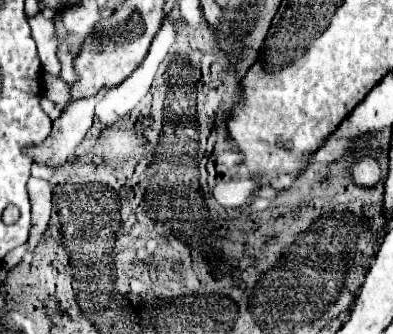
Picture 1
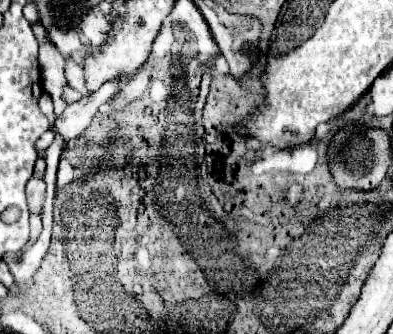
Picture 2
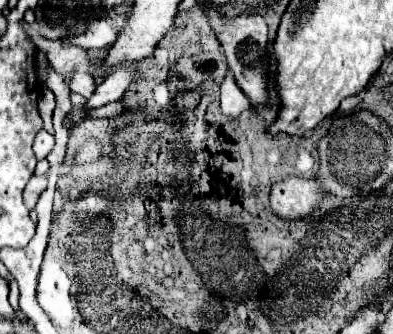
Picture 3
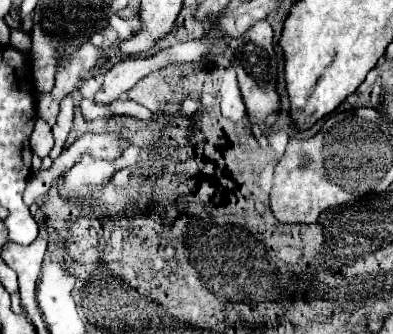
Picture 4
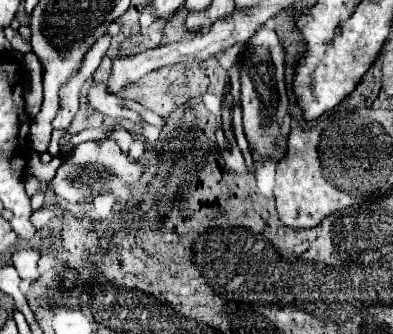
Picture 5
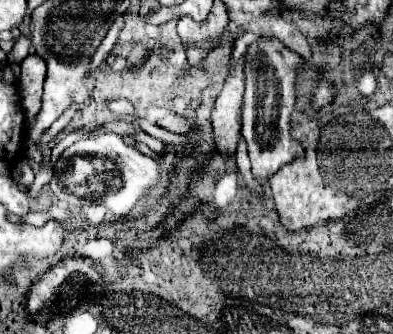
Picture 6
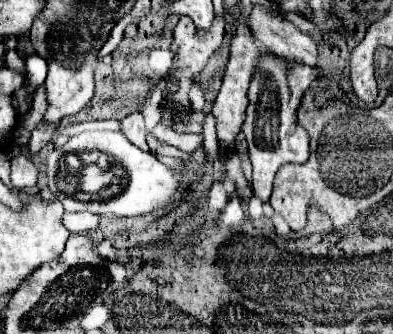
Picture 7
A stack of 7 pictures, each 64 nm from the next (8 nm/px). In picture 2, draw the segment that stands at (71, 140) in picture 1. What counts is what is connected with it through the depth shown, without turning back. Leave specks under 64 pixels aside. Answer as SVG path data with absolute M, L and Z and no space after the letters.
M118 78L108 80L108 82L102 84L100 90L96 90L94 94L78 100L78 102L74 102L74 104L70 104L70 106L62 112L62 116L56 120L54 132L58 132L58 134L64 138L66 144L68 144L70 140L78 138L78 136L88 128L88 124L90 124L90 120L94 118L96 110L98 110L102 104L106 104L110 98L114 98L114 96L118 94L120 84L122 84L122 78L120 78L120 81Z

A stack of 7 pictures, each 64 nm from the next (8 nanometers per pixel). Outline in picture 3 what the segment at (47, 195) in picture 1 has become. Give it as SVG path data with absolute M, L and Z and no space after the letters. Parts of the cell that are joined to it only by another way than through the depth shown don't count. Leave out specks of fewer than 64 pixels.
M42 174L42 176L32 176L30 182L26 184L24 188L24 204L32 210L36 206L36 200L38 196L46 190L46 184L48 184L48 174Z

